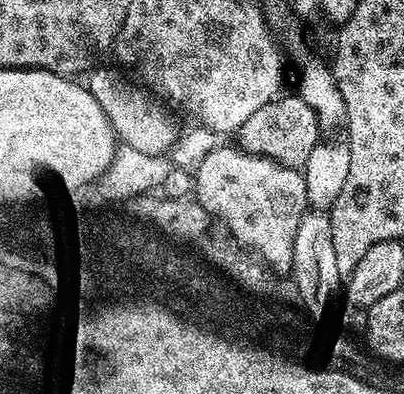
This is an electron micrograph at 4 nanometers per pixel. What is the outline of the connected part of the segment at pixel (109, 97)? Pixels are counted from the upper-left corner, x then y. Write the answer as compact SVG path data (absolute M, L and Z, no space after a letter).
M95 66L89 72L88 86L92 95L96 97L96 103L104 109L110 124L114 126L115 136L123 144L135 147L142 153L165 156L173 147L180 131L179 128L174 128L173 121L162 109L163 104L153 103L145 90L134 91L133 85L125 79L127 76L121 70L113 71L110 67L102 66Z

